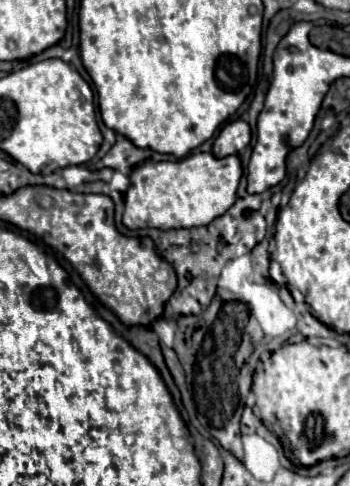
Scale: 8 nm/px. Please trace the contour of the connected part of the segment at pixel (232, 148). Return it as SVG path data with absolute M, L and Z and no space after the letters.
M242 119L230 121L220 129L220 133L214 141L212 153L216 157L238 155L250 143L250 137L252 137L252 131L250 131L250 125L246 121L242 121Z

